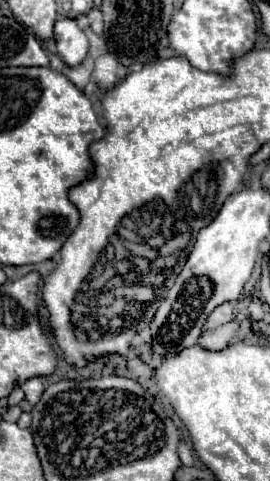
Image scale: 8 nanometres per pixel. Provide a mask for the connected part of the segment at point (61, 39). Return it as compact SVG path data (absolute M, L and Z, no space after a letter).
M58 18L56 26L54 26L54 40L56 40L56 46L58 46L60 58L68 66L76 66L84 60L84 56L88 52L88 38L78 28L76 20Z

